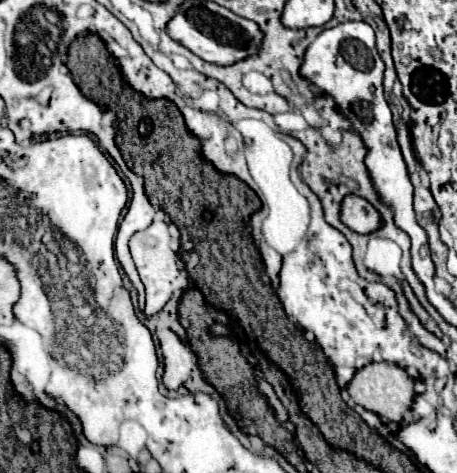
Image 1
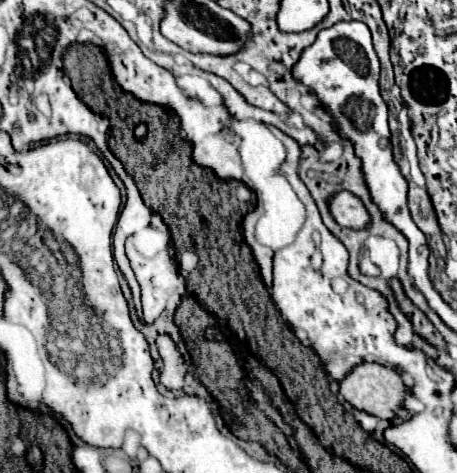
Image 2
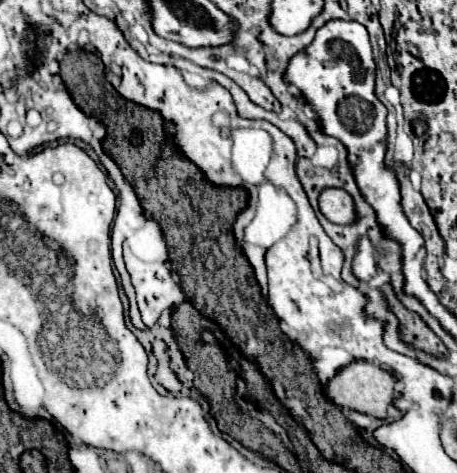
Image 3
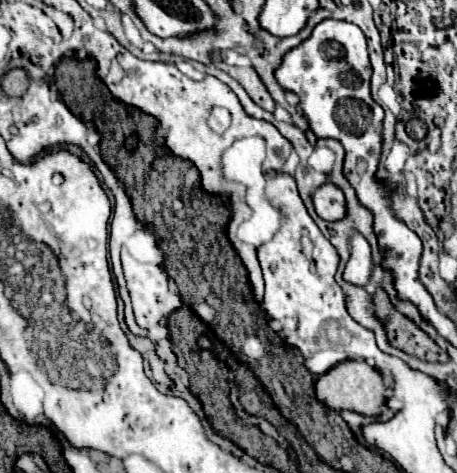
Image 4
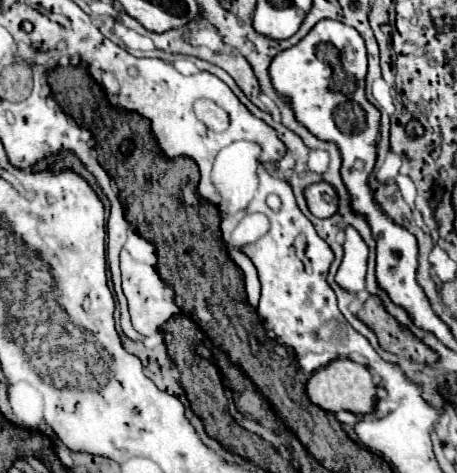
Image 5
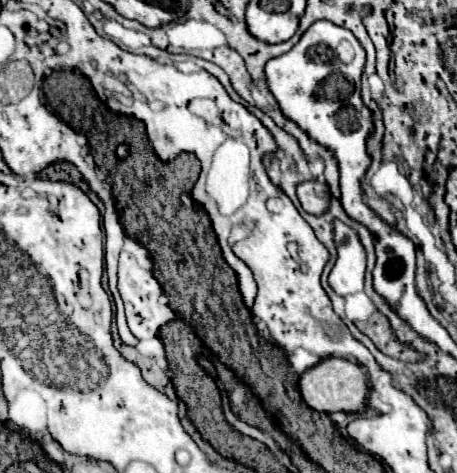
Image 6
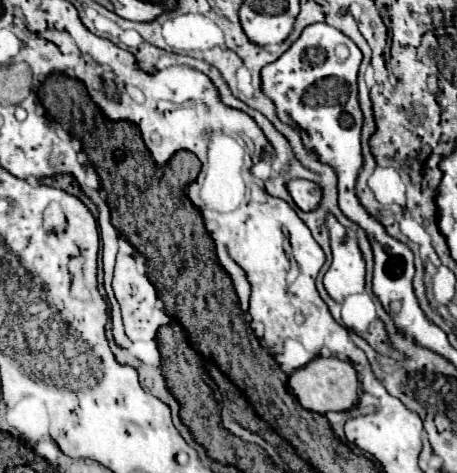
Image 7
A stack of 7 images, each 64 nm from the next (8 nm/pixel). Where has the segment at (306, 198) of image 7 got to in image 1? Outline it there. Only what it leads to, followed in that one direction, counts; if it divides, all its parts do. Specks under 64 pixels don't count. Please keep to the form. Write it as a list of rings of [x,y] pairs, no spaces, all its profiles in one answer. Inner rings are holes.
[[[348,194],[340,204],[340,220],[358,234],[370,234],[380,228],[380,214],[364,198]]]

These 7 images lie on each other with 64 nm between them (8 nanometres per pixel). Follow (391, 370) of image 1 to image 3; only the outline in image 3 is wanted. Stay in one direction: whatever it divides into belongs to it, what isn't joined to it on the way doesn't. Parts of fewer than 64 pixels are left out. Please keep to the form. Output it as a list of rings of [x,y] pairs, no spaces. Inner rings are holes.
[[[356,360],[344,366],[340,372],[336,372],[336,376],[332,376],[332,380],[328,380],[322,388],[324,394],[338,408],[350,408],[374,418],[386,418],[386,408],[394,402],[394,382],[396,378],[390,372],[382,370],[380,366],[374,366],[364,360]]]

